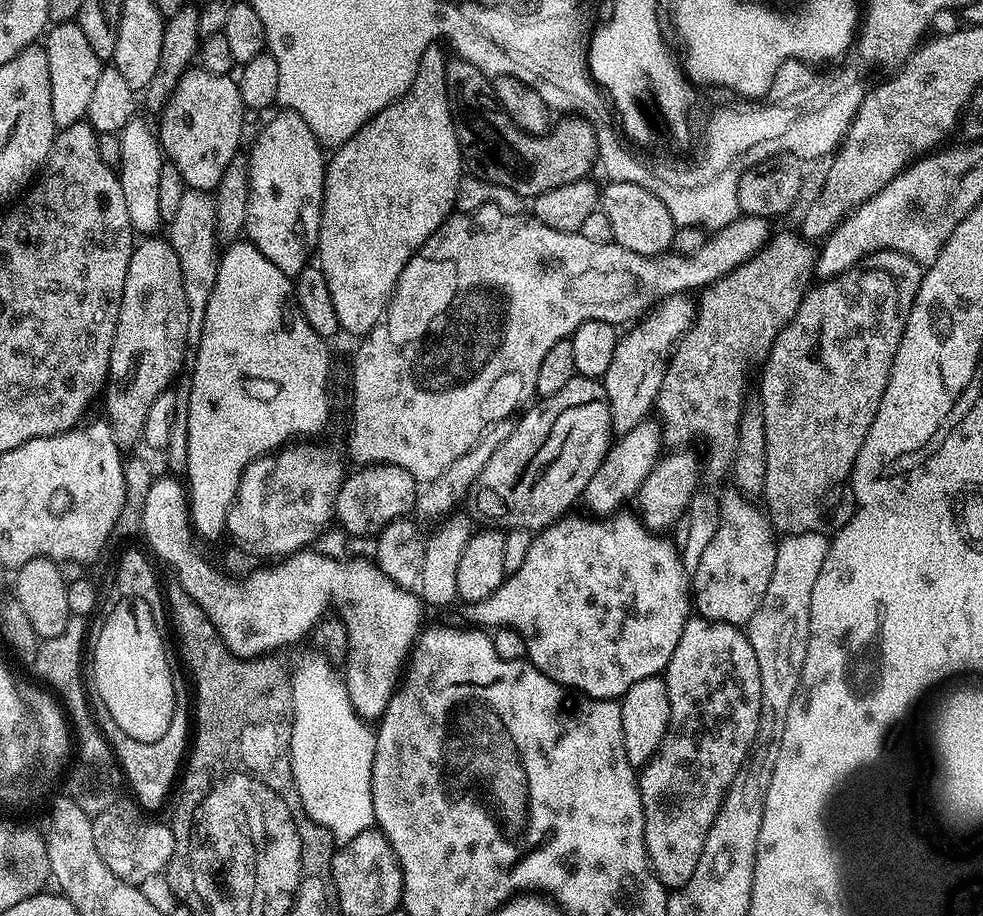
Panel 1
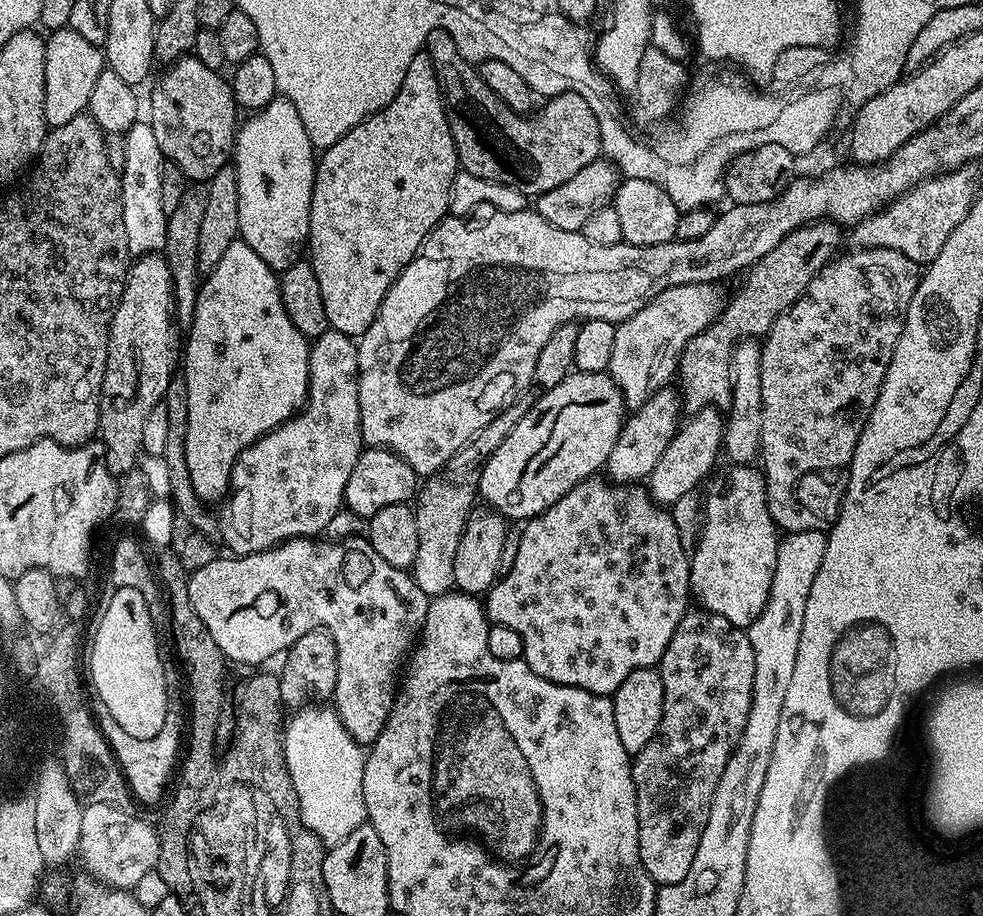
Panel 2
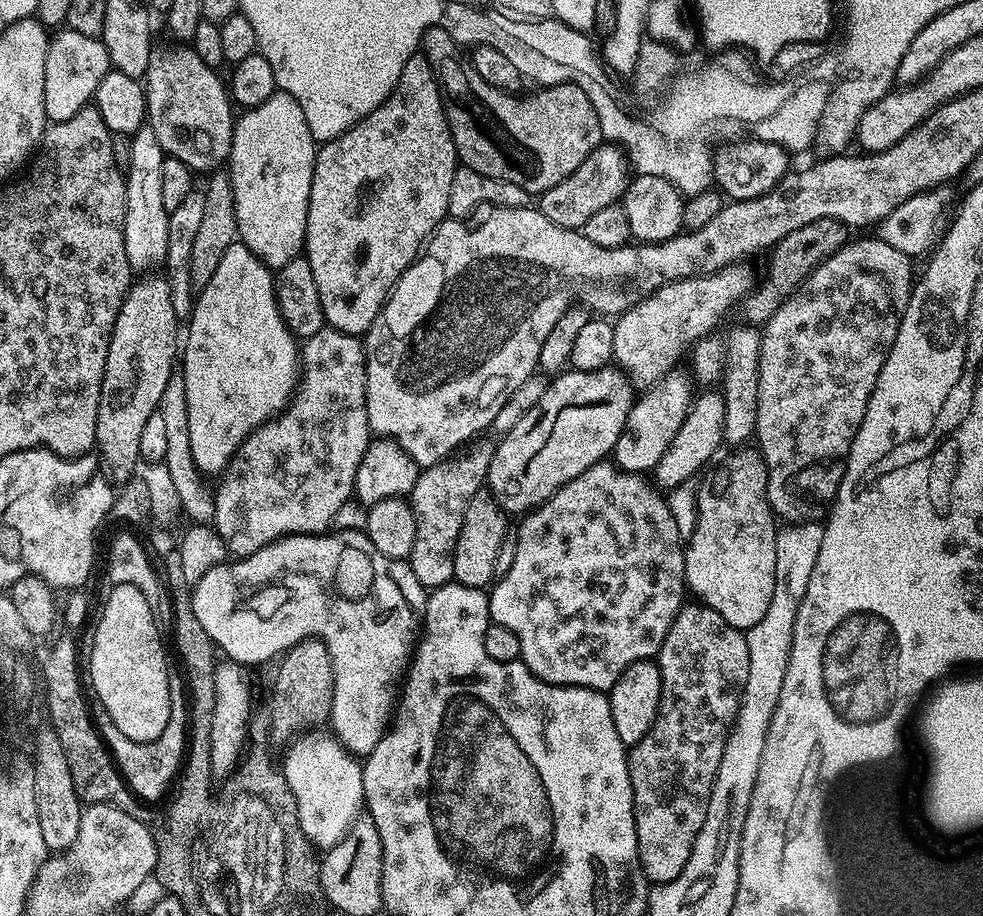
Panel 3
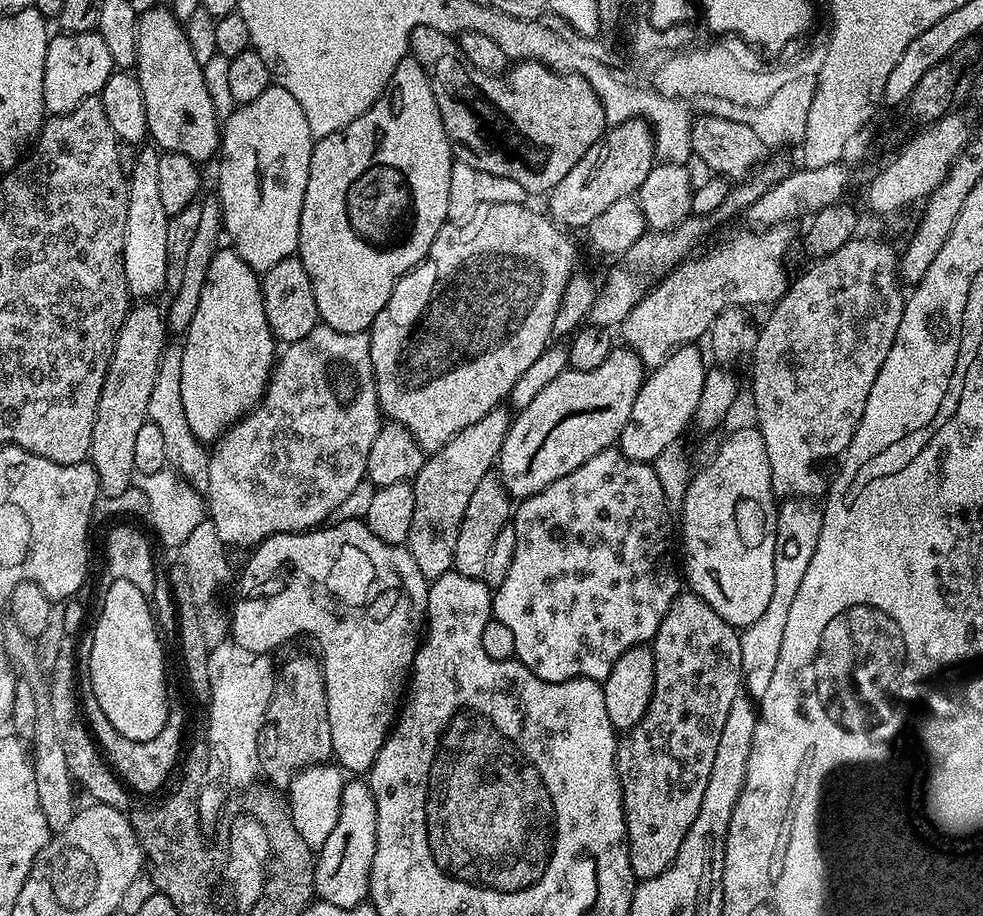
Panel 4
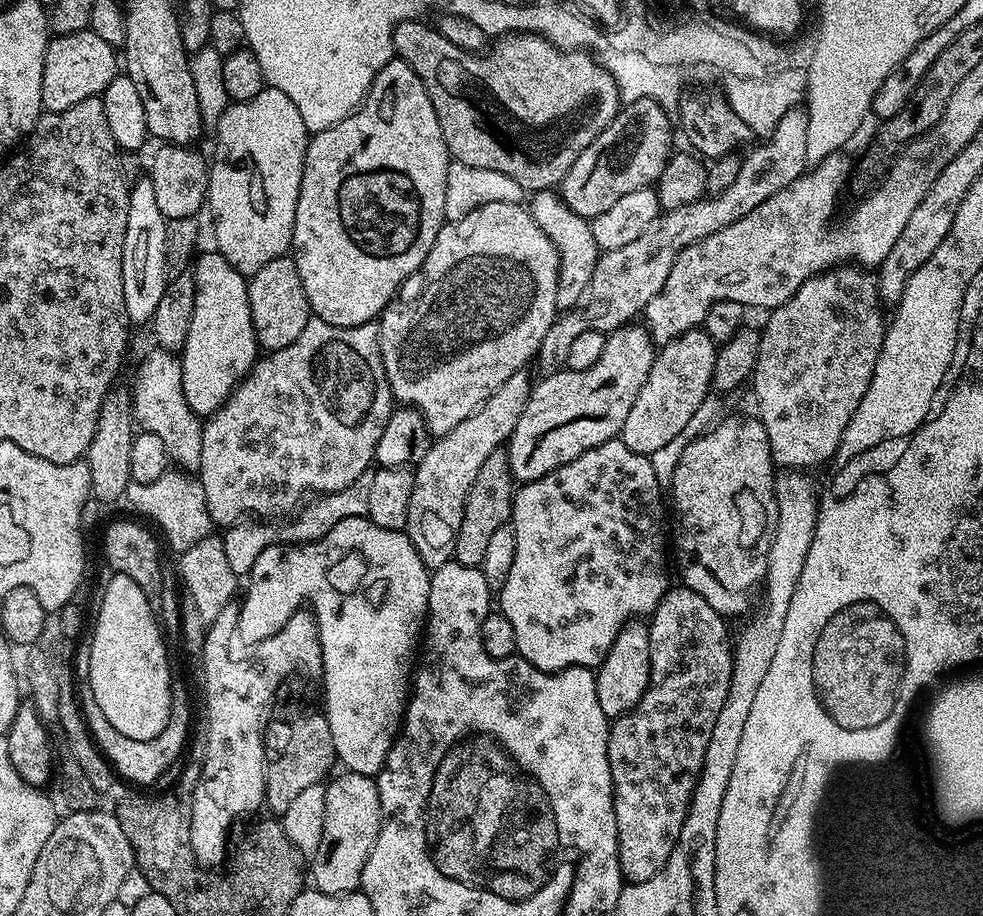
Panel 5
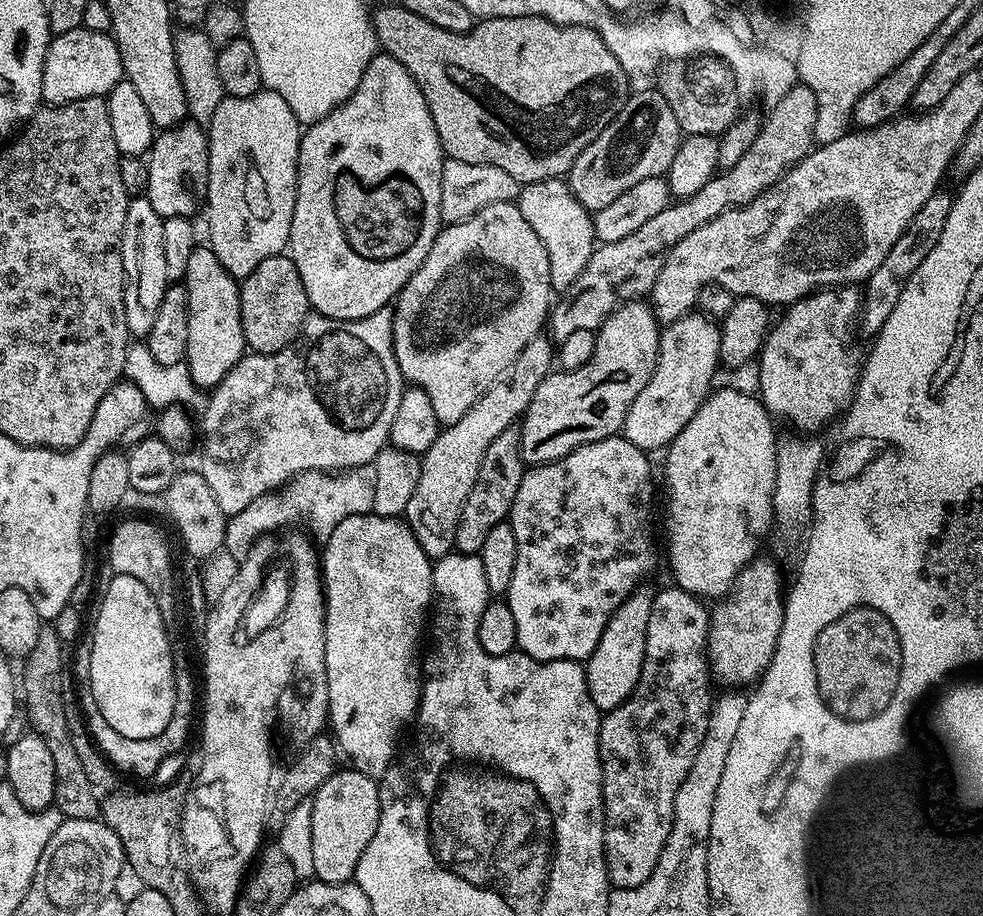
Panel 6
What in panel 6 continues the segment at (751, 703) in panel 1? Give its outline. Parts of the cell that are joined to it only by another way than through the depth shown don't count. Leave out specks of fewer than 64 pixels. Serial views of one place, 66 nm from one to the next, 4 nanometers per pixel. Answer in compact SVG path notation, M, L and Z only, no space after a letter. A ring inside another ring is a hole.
M669 586L664 588L661 592L657 591L652 597L652 609L650 610L650 623L646 626L646 654L642 662L642 674L638 678L638 686L630 694L630 698L626 698L626 702L622 702L622 706L618 706L614 710L603 713L600 722L600 733L598 734L598 750L600 751L600 761L602 762L602 798L604 799L604 857L606 858L606 870L608 871L608 883L613 889L617 888L633 888L634 886L642 886L642 882L646 882L646 878L650 878L650 874L654 874L654 866L658 864L658 858L662 854L662 846L666 846L666 838L672 829L672 819L674 818L674 798L678 794L678 786L682 786L682 782L686 778L686 774L690 770L690 766L694 766L694 754L698 754L698 746L702 746L702 734L706 734L706 726L708 719L712 713L714 705L714 681L711 675L706 674L706 645L708 642L708 625L710 623L710 612L706 607L704 609L705 601L698 596L691 596L686 590Z

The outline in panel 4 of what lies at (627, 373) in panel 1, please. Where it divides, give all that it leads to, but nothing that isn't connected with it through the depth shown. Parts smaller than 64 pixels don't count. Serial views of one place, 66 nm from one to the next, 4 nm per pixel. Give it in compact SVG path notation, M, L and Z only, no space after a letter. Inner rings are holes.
M777 226L763 230L747 230L729 238L725 244L709 250L705 256L688 258L677 264L630 310L630 314L619 325L618 332L624 335L623 343L635 352L644 363L645 369L651 370L662 366L666 358L682 344L690 344L707 337L708 327L727 308L748 308L752 304L771 306L782 299L790 283L788 268L784 265L784 255L788 252L788 243L792 240L791 227Z

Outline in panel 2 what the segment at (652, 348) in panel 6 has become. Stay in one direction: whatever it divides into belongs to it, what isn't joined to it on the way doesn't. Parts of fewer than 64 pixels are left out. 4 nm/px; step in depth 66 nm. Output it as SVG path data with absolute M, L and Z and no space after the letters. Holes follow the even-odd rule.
M573 371L558 386L540 392L526 418L483 461L479 499L509 522L527 522L541 516L562 494L607 465L625 419L624 396L607 372Z

